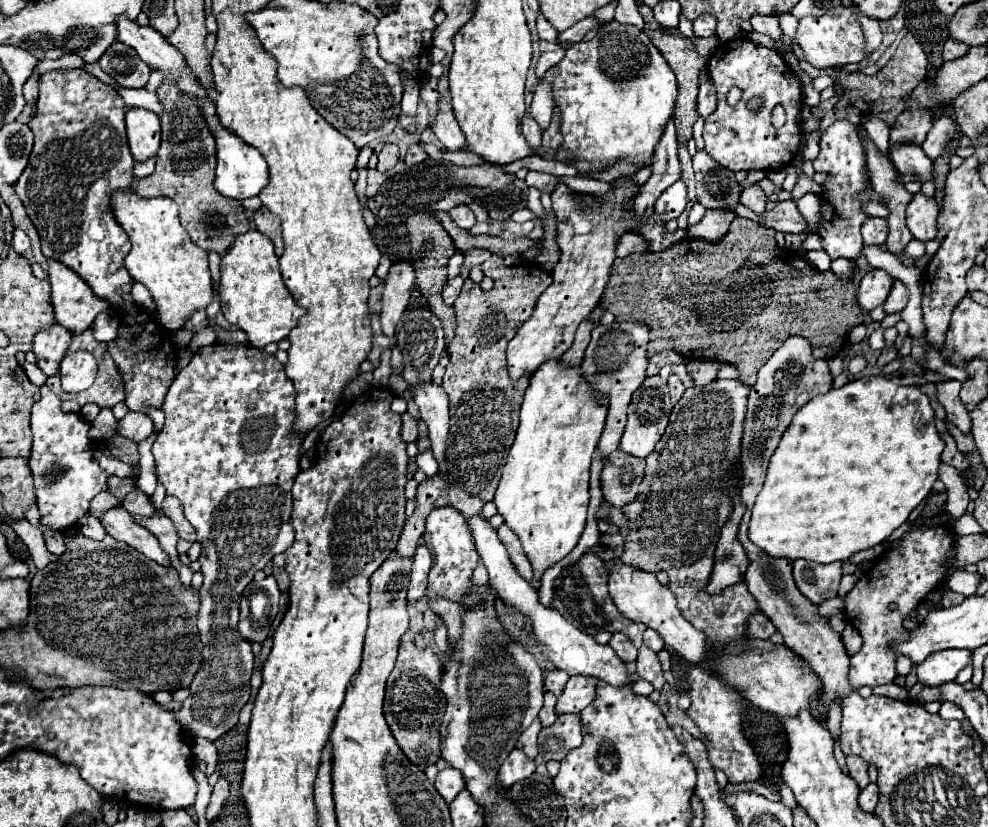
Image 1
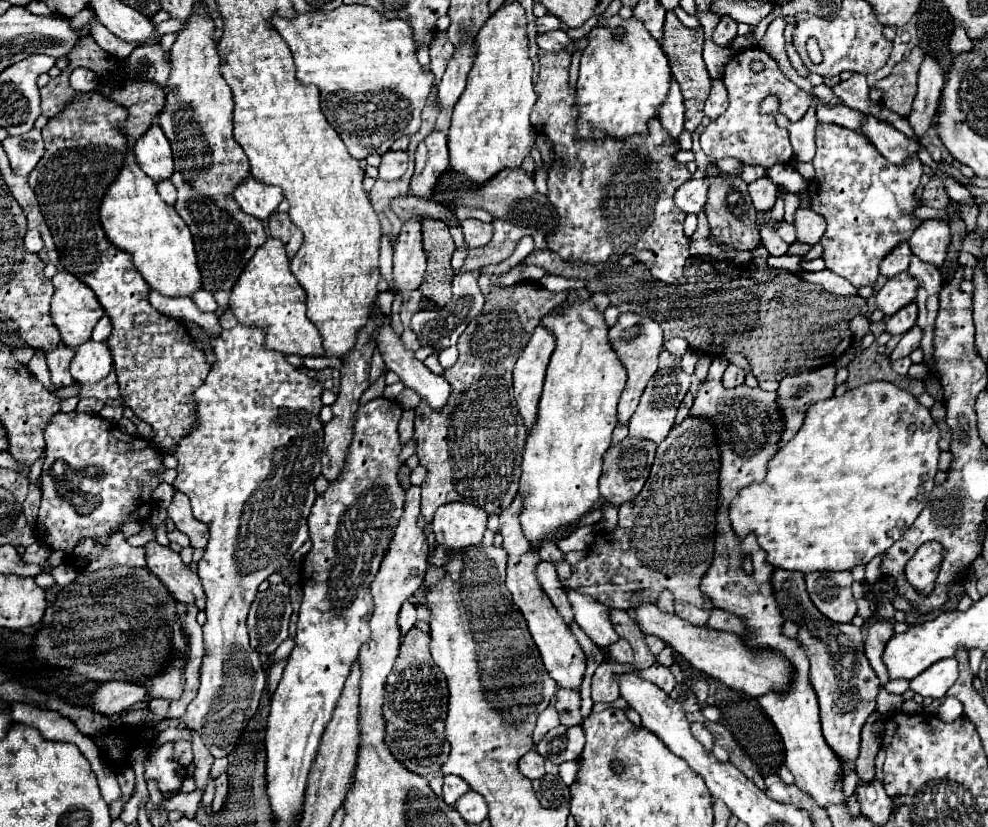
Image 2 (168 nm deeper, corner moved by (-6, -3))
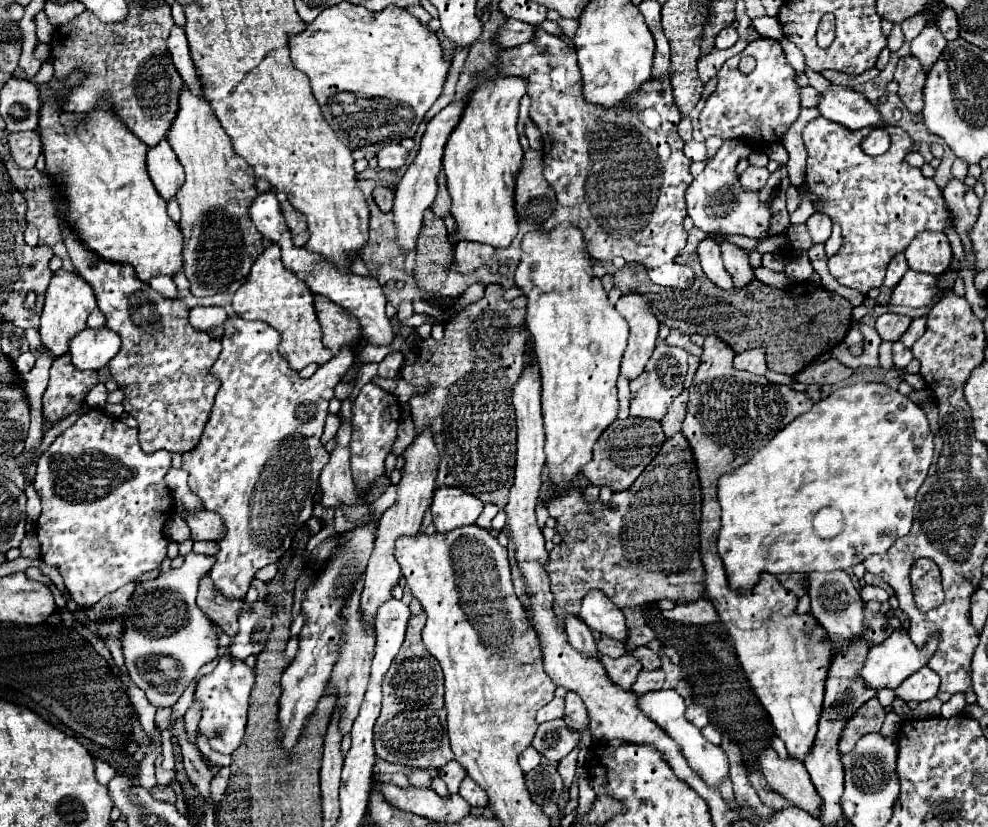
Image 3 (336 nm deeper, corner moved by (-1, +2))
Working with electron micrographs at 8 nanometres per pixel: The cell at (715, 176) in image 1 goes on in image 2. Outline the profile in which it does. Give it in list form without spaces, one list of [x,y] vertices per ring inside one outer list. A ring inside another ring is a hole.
[[[707,165],[709,173],[709,201],[707,201],[707,219],[711,227],[711,235],[727,245],[733,251],[751,251],[755,249],[761,239],[759,239],[759,227],[755,223],[757,211],[753,209],[753,203],[749,201],[747,193],[747,183],[741,177],[719,177],[719,169],[715,165]]]

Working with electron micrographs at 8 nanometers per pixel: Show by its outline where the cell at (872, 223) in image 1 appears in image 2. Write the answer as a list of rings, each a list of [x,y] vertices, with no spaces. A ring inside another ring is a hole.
[[[901,243],[901,245],[897,245],[897,249],[893,249],[893,253],[889,253],[889,257],[885,257],[885,261],[881,261],[881,275],[891,279],[891,277],[907,271],[909,263],[911,263],[909,243]]]

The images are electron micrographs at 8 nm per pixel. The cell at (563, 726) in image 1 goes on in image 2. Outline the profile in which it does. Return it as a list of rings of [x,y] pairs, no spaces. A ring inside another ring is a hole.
[[[559,725],[551,729],[535,747],[539,755],[549,759],[551,763],[559,765],[563,761],[579,759],[585,745],[585,733],[581,727],[565,727]]]

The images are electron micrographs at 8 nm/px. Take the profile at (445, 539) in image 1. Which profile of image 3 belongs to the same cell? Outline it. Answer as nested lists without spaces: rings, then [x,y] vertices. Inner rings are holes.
[[[452,486],[436,488],[434,500],[430,506],[436,532],[440,534],[474,524],[482,508],[484,504],[476,496],[462,492],[460,488],[452,488]]]

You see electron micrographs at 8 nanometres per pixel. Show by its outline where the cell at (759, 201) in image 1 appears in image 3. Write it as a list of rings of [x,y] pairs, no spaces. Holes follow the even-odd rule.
[[[748,166],[748,168],[744,170],[744,174],[740,176],[740,184],[742,184],[744,188],[748,188],[748,190],[758,192],[760,188],[764,188],[764,184],[766,184],[768,176],[770,176],[770,172],[768,172],[766,168]]]

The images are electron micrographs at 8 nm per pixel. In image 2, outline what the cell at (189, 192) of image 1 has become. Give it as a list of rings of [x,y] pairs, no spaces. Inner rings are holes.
[[[191,15],[189,25],[179,31],[177,41],[171,47],[171,63],[173,73],[167,81],[167,103],[157,117],[159,127],[163,129],[165,137],[171,143],[173,159],[175,159],[175,173],[171,177],[171,183],[177,187],[177,213],[187,223],[187,227],[193,233],[195,253],[197,253],[197,265],[203,277],[203,289],[205,291],[231,291],[243,269],[247,267],[249,259],[255,255],[257,247],[261,247],[267,241],[265,227],[255,217],[249,217],[241,211],[237,201],[233,199],[233,189],[243,183],[249,177],[249,163],[241,149],[241,145],[231,135],[231,117],[233,117],[233,99],[231,89],[225,83],[225,79],[219,73],[219,55],[213,41],[213,21],[205,19],[205,15]]]

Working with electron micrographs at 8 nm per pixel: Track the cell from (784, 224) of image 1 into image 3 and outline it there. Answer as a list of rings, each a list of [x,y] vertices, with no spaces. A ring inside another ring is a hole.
[[[814,212],[808,222],[806,222],[806,228],[812,236],[812,242],[826,242],[830,238],[830,232],[832,232],[832,222],[828,216],[820,214],[820,212]]]

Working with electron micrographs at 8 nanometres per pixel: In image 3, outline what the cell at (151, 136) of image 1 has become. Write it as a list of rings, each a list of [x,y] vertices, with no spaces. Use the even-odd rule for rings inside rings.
[[[166,140],[148,148],[146,166],[148,166],[150,180],[154,182],[160,196],[164,200],[172,198],[176,194],[176,190],[180,188],[180,184],[184,182],[184,170]]]

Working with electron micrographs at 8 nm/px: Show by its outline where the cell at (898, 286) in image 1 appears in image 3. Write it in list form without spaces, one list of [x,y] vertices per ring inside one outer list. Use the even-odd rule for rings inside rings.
[[[882,314],[876,318],[876,330],[880,334],[882,340],[890,340],[896,342],[904,330],[908,330],[912,318],[910,316],[900,316],[900,314]]]

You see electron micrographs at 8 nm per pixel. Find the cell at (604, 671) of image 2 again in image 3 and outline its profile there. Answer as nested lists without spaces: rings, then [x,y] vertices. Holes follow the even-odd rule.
[[[626,654],[626,656],[620,656],[620,658],[600,656],[600,662],[602,662],[602,666],[606,668],[608,678],[610,678],[616,686],[620,686],[620,688],[624,688],[624,690],[630,690],[630,688],[632,688],[632,684],[634,684],[634,680],[636,680],[638,672],[642,670],[642,664],[640,664],[636,658],[628,656],[628,654]]]

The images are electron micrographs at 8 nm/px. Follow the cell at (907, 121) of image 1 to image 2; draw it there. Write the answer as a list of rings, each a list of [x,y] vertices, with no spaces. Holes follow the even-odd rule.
[[[925,53],[925,59],[919,69],[917,97],[913,101],[913,111],[907,117],[907,121],[913,127],[917,137],[925,135],[925,131],[929,129],[929,125],[935,119],[937,101],[939,101],[943,83],[945,83],[945,75],[943,75],[941,63],[937,59],[933,59],[929,53]]]

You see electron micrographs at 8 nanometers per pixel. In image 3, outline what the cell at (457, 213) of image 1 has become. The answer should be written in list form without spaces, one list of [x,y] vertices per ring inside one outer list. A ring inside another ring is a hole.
[[[460,240],[460,242],[454,246],[454,260],[458,262],[458,266],[460,266],[462,272],[472,272],[472,270],[476,270],[478,266],[486,264],[486,262],[490,260],[492,252],[494,252],[492,246]]]

